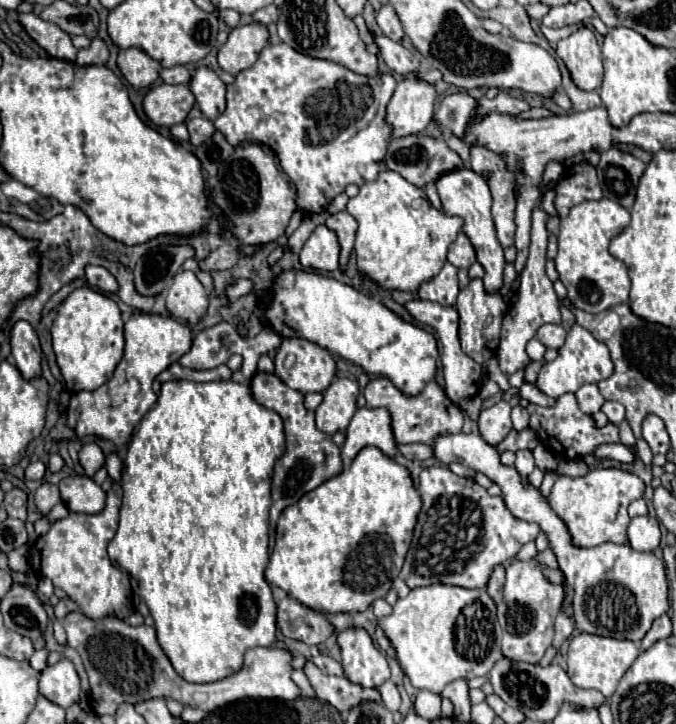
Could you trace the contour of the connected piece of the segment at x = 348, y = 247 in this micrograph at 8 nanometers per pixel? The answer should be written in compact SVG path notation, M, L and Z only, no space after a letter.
M336 213L336 215L328 215L326 219L326 227L332 229L338 235L338 243L340 243L340 269L344 271L348 265L348 259L352 255L352 247L354 247L354 235L356 235L356 221L346 213Z

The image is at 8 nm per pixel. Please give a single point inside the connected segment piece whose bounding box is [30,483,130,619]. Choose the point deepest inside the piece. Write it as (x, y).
(72, 554)

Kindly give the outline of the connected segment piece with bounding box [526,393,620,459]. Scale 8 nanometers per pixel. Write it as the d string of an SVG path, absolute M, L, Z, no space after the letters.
M574 393L560 395L552 407L540 407L528 403L528 413L530 413L530 429L542 439L542 443L556 453L562 459L580 459L586 455L592 455L594 449L602 443L620 443L618 437L618 427L608 423L606 427L596 427L592 415L586 415L578 409Z

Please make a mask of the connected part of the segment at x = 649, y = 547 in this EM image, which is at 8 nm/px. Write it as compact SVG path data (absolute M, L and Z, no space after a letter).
M654 517L630 519L626 535L634 551L654 551L660 545L660 527Z

